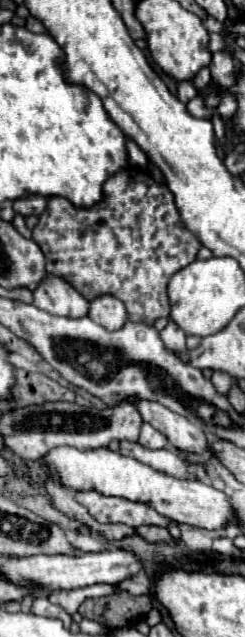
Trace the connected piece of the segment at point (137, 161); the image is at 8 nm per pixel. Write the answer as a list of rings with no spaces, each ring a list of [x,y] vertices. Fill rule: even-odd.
[[[127,141],[127,153],[129,153],[129,163],[131,163],[131,165],[141,167],[141,169],[145,169],[145,167],[147,167],[147,155],[139,149],[139,145],[137,145],[137,143]]]

